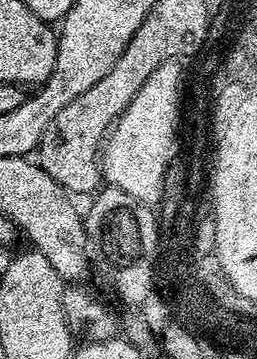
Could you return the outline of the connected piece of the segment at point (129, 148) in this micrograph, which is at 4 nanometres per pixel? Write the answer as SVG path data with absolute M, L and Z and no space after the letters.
M168 60L138 90L126 106L126 110L117 118L116 123L112 125L103 145L100 166L102 176L111 187L118 190L126 190L130 198L138 198L138 202L149 206L156 206L161 203L163 198L163 176L166 174L167 166L172 158L177 155L176 148L176 123L180 120L180 60Z

